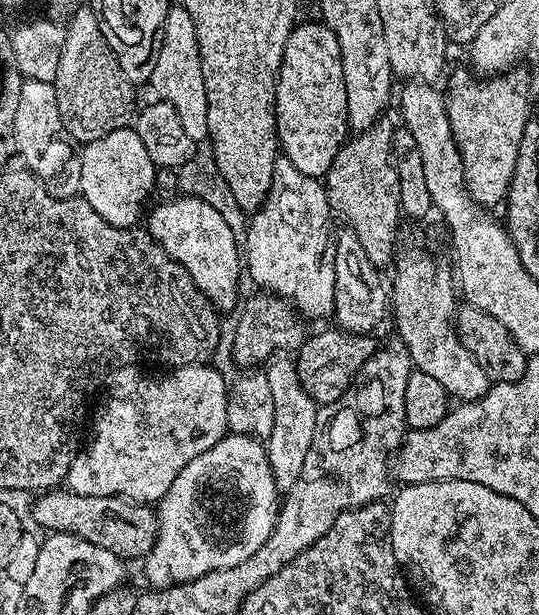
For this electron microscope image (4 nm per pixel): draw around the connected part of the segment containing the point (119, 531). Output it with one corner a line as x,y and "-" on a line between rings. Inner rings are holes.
51,489
40,494
35,503
35,519
44,527
44,532
58,533
67,531
71,535
81,537
93,545
101,545
101,549
109,549
117,558
124,561
136,559
142,560
153,549
155,538
159,532
158,514
148,504
137,503
130,499
122,499
120,495
110,495
109,497
89,497
79,495
70,489

